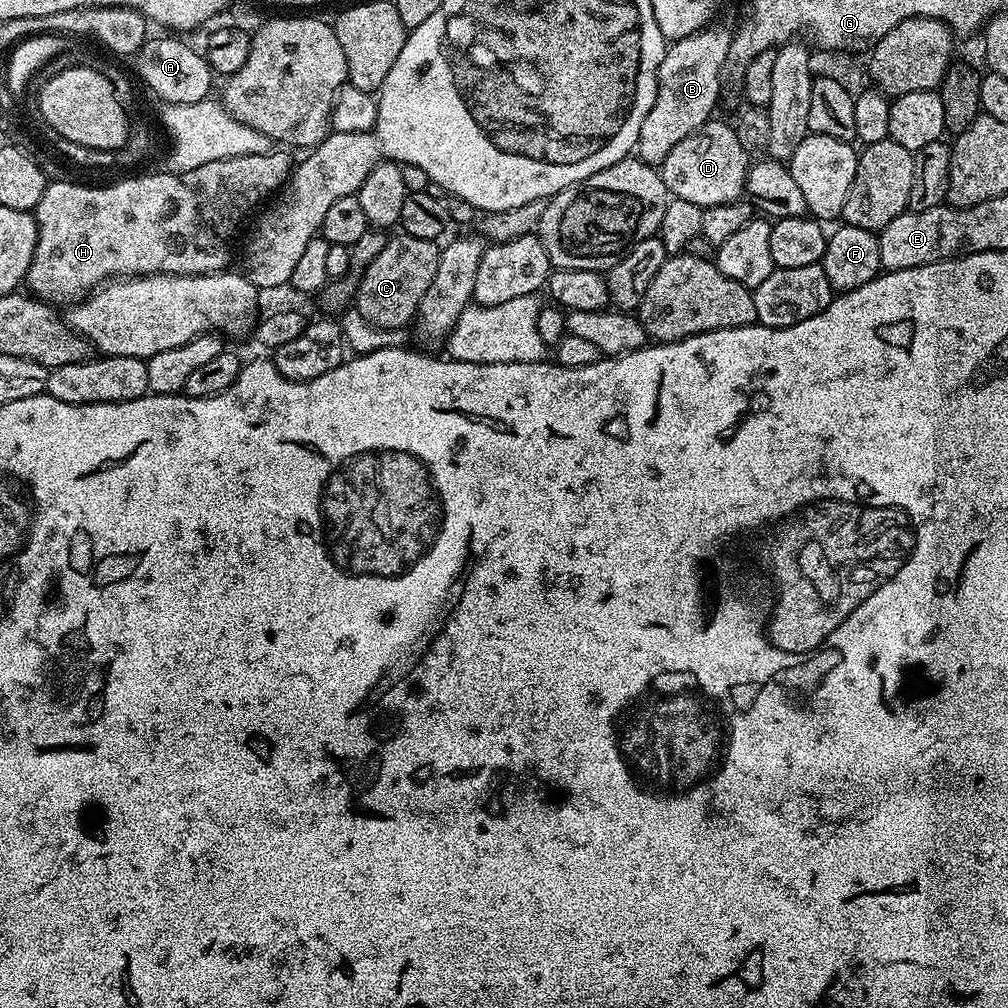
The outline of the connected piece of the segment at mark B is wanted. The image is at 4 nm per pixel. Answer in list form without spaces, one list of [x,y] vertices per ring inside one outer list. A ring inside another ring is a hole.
[[[719,22],[713,23],[703,32],[695,32],[681,40],[673,40],[665,47],[664,57],[656,71],[656,101],[642,122],[640,137],[634,152],[639,159],[658,166],[694,130],[707,120],[713,119],[712,112],[721,103],[720,71],[726,62],[726,50],[730,50],[733,33],[727,32]]]

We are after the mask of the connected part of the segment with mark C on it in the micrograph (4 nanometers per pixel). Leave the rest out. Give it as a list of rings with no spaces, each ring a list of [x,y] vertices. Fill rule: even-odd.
[[[403,234],[393,235],[386,250],[366,266],[360,284],[356,287],[354,307],[368,324],[379,328],[399,330],[413,323],[416,311],[422,302],[422,294],[430,290],[434,273],[438,270],[441,245],[434,240],[414,238]]]

